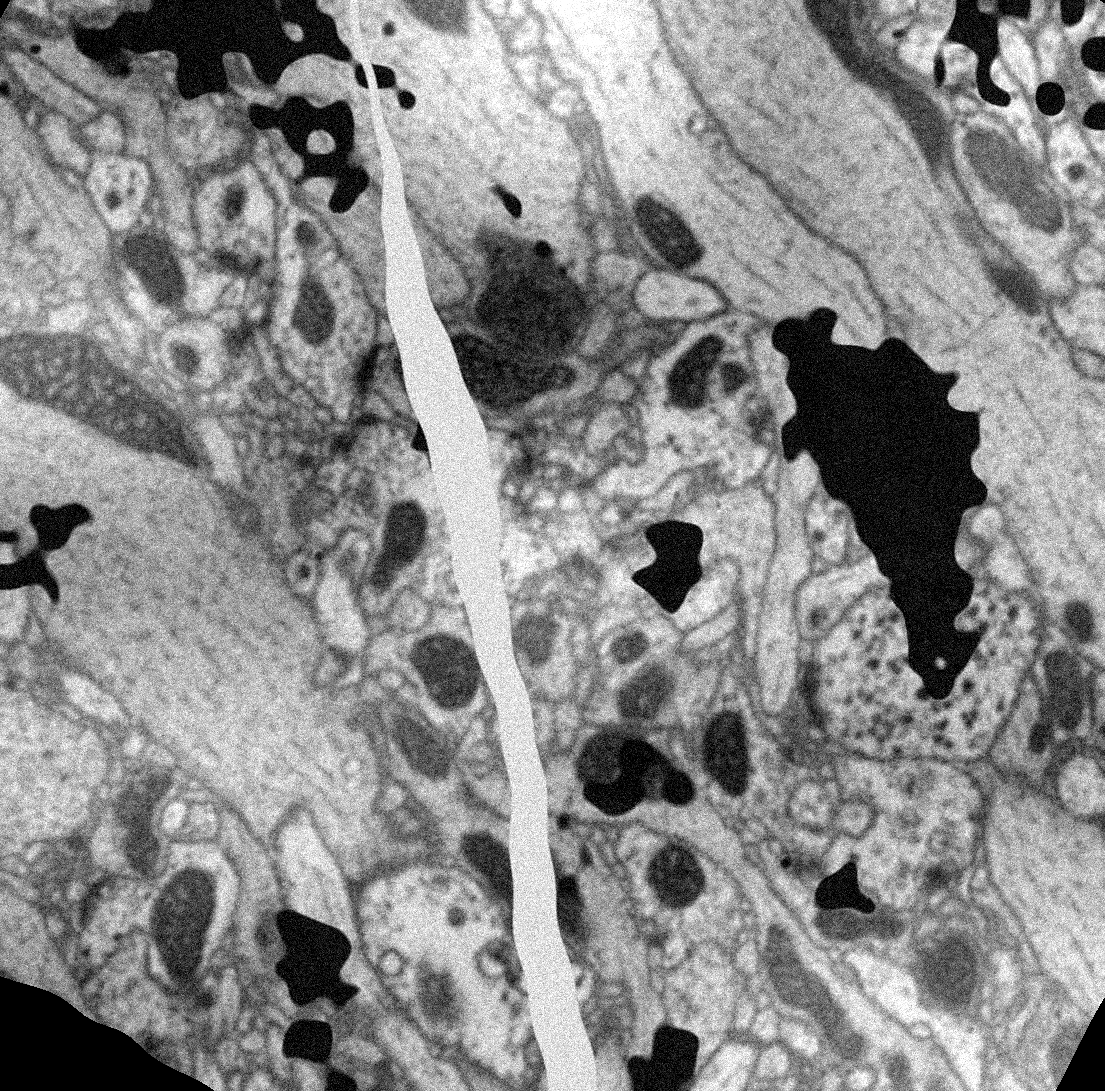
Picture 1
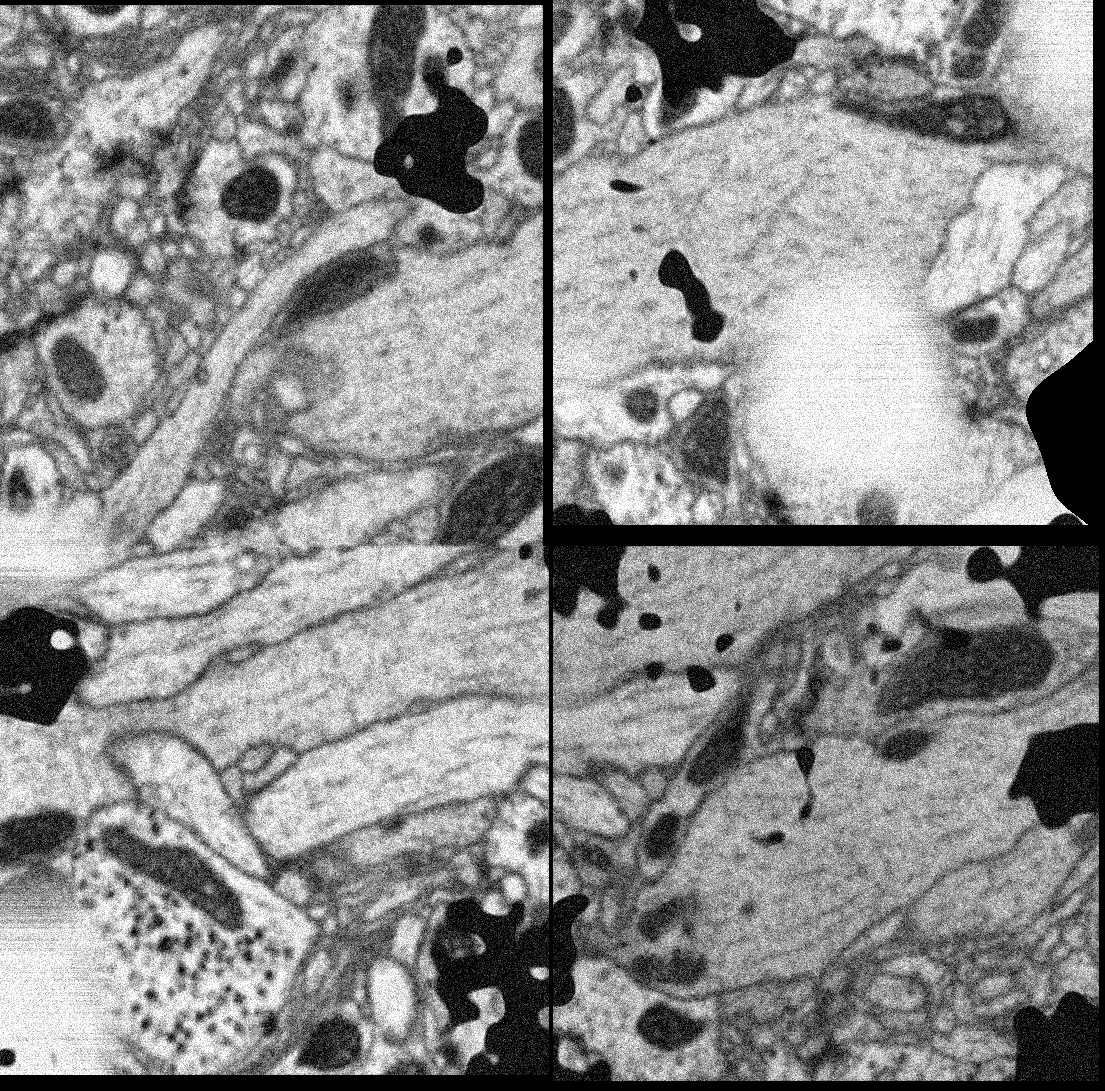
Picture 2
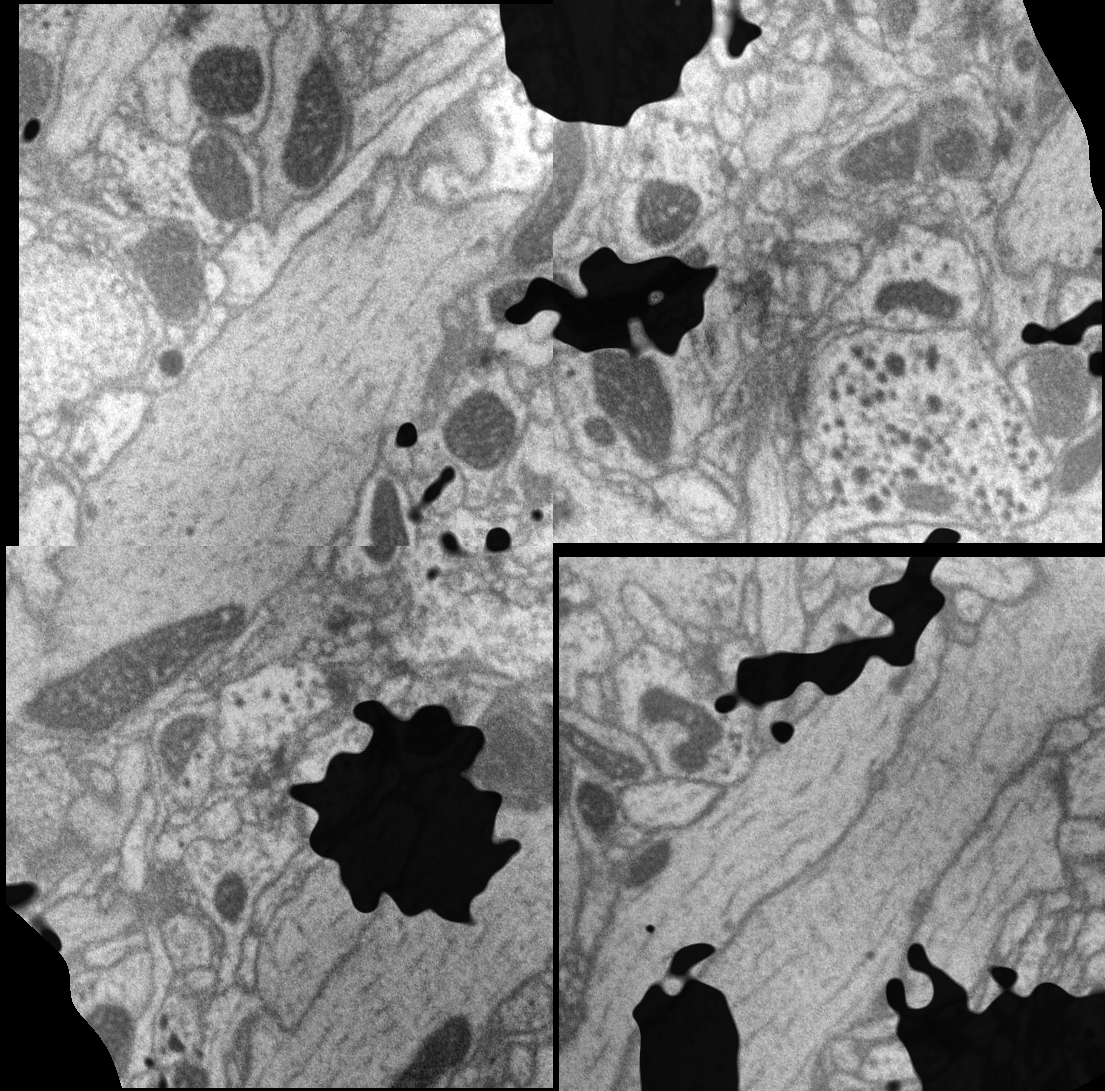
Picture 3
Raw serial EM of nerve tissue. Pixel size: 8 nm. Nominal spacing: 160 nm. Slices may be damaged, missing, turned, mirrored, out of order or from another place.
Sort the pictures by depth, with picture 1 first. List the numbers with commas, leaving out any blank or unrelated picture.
1, 3, 2

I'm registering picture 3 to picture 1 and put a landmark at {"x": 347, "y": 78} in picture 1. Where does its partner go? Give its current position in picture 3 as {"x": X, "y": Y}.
{"x": 342, "y": 1004}

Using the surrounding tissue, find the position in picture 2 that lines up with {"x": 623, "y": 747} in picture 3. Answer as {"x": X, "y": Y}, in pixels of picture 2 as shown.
{"x": 602, "y": 887}

